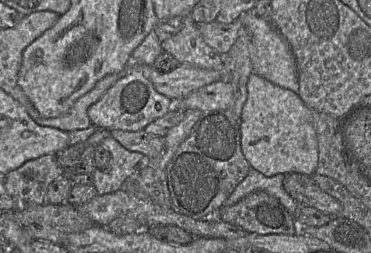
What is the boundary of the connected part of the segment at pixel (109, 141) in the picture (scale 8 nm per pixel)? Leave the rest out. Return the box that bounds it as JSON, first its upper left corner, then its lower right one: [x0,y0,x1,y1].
[92,136,147,195]

